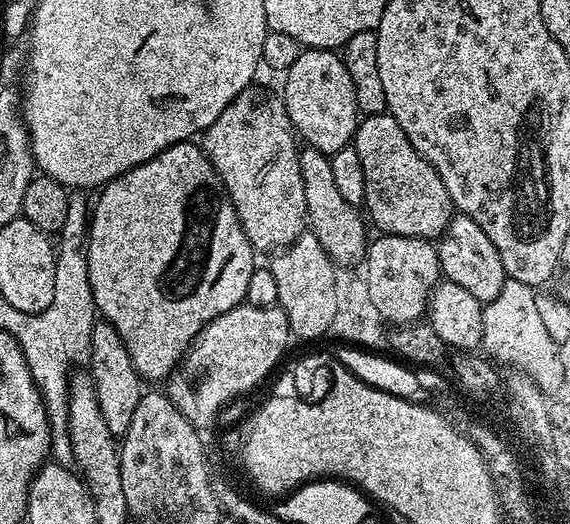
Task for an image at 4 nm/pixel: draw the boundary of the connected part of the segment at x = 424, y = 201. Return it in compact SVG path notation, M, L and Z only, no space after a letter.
M386 111L365 116L356 126L354 144L366 171L363 208L367 220L371 224L373 221L381 234L406 235L430 242L443 237L454 216L452 200L442 179L438 179L438 171L406 139L406 131L398 127L398 119Z

